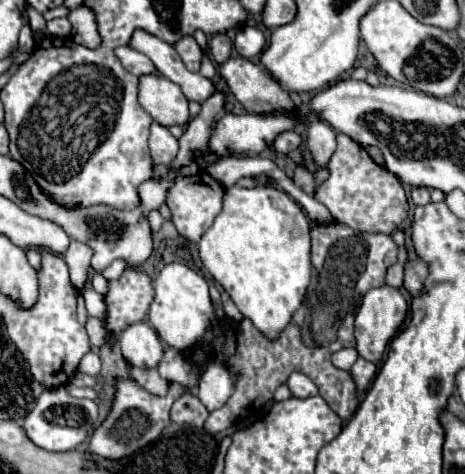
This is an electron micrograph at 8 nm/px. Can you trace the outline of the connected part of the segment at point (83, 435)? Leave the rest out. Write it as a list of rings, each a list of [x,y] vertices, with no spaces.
[[[54,387],[46,389],[40,399],[36,401],[36,407],[26,415],[22,427],[26,435],[36,443],[38,447],[46,451],[72,451],[78,445],[82,445],[94,431],[98,423],[98,405],[90,399],[76,399],[66,393],[66,389]]]

